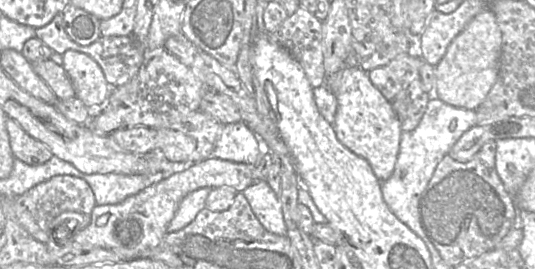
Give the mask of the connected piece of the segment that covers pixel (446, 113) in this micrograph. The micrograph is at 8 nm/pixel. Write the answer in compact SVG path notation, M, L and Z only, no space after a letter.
M432 99L428 102L427 108L418 126L412 131L403 131L394 171L385 182L382 182L381 191L383 199L391 212L415 234L416 231L412 228L413 220L410 218L411 213L414 213L412 212L412 205L417 205L417 208L422 211L420 197L432 178L437 165L445 155L451 152L453 145L458 139L474 126L476 126L475 110L454 107L444 103L440 99Z

